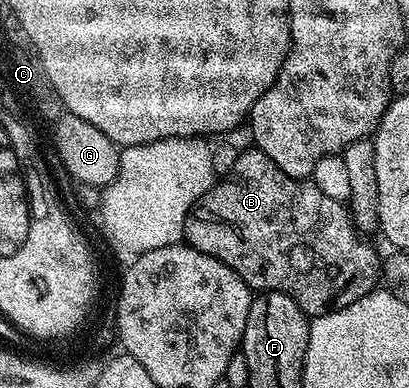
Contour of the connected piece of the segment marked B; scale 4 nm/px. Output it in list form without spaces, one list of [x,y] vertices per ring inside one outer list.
[[[251,151],[242,153],[233,162],[228,177],[221,184],[220,181],[213,183],[210,191],[201,200],[196,201],[196,205],[188,211],[188,217],[184,223],[184,240],[186,243],[191,248],[198,249],[202,254],[210,254],[210,258],[218,258],[218,262],[230,266],[230,270],[234,270],[234,274],[238,274],[238,278],[242,278],[242,282],[246,282],[249,288],[260,292],[281,292],[290,298],[294,298],[294,302],[298,302],[298,306],[304,311],[304,315],[309,318],[333,312],[342,306],[350,306],[350,302],[358,302],[358,298],[362,298],[366,293],[373,291],[382,276],[382,256],[381,253],[376,253],[375,246],[357,228],[349,209],[341,201],[322,194],[314,183],[296,180],[293,176],[287,176],[285,172],[278,170],[278,166],[274,166],[274,162],[270,162],[270,158],[266,158],[264,152]]]

